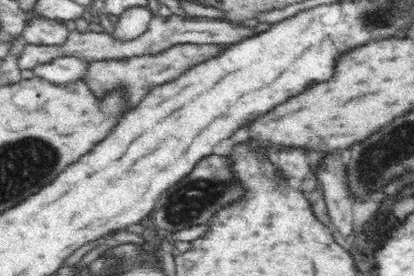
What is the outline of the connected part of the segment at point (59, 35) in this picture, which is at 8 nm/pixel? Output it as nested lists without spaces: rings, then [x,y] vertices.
[[[32,17],[24,26],[22,35],[29,45],[59,46],[68,39],[69,30],[62,22],[46,17]]]

